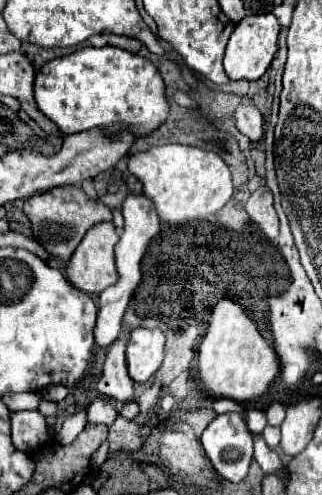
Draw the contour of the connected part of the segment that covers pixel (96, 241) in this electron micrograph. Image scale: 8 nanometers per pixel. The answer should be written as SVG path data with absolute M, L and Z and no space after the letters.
M101 222L89 228L89 232L83 236L81 244L77 246L75 254L71 256L67 264L69 282L87 294L101 294L105 288L117 284L117 266L115 266L115 244L117 242L119 242L119 234L113 222Z

